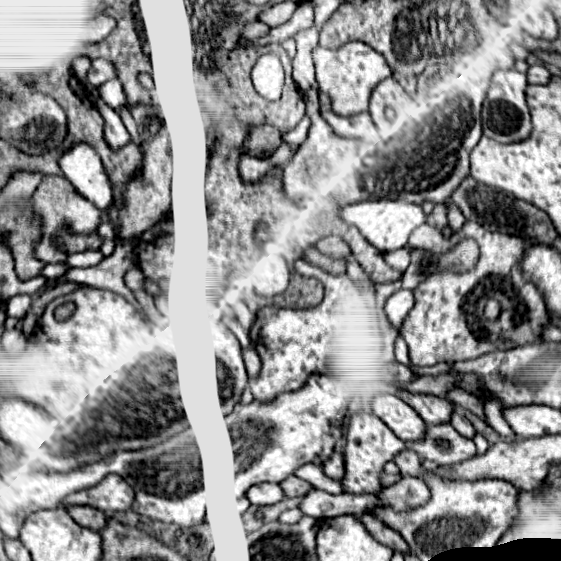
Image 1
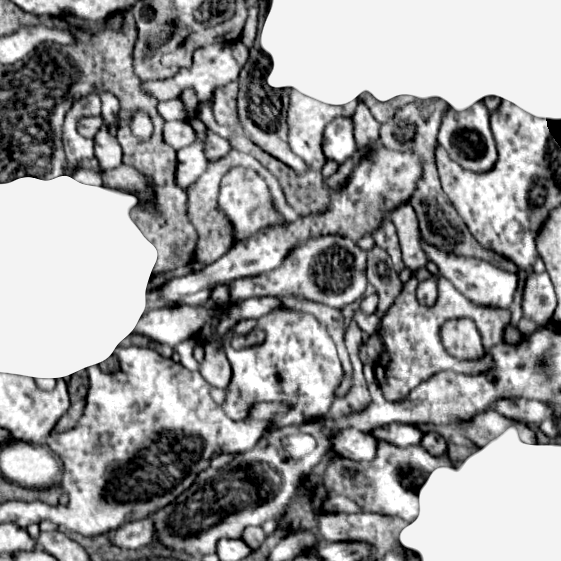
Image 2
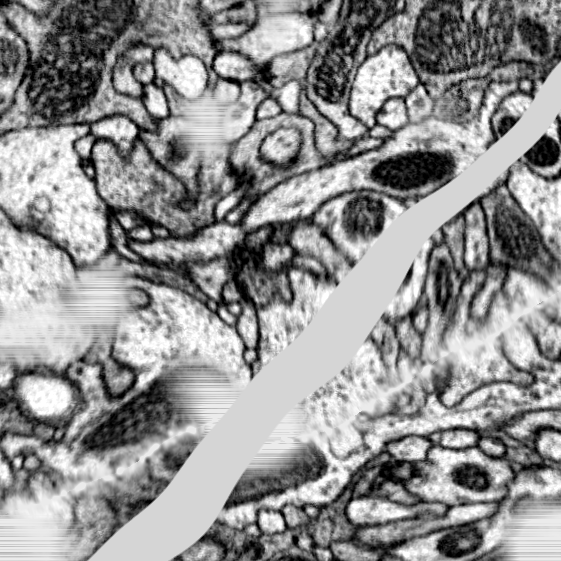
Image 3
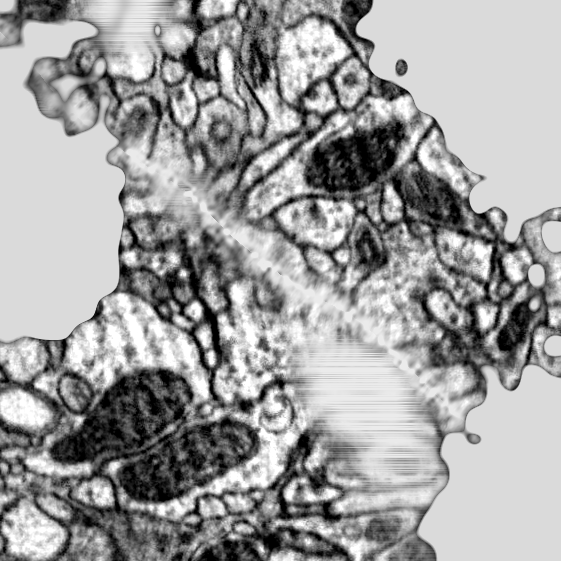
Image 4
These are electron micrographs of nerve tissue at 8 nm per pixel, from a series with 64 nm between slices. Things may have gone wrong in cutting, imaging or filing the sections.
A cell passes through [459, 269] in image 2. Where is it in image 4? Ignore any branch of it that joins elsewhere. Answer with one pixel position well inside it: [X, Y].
[466, 254]

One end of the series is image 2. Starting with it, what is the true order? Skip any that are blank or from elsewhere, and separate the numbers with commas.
2, 3, 4, 1

